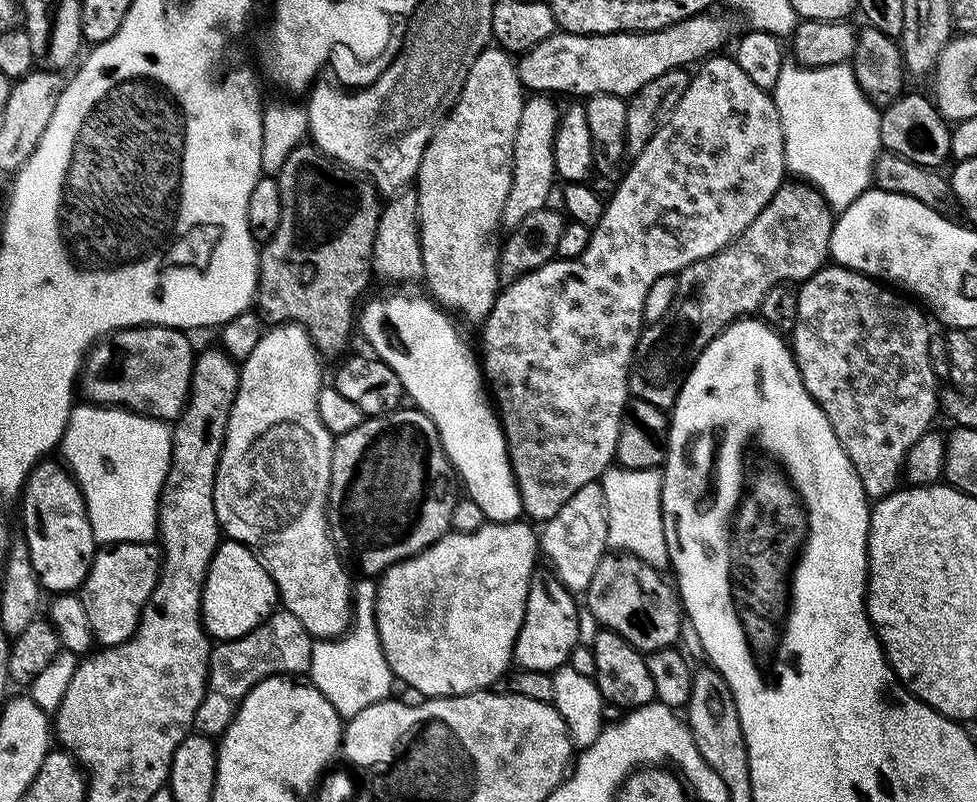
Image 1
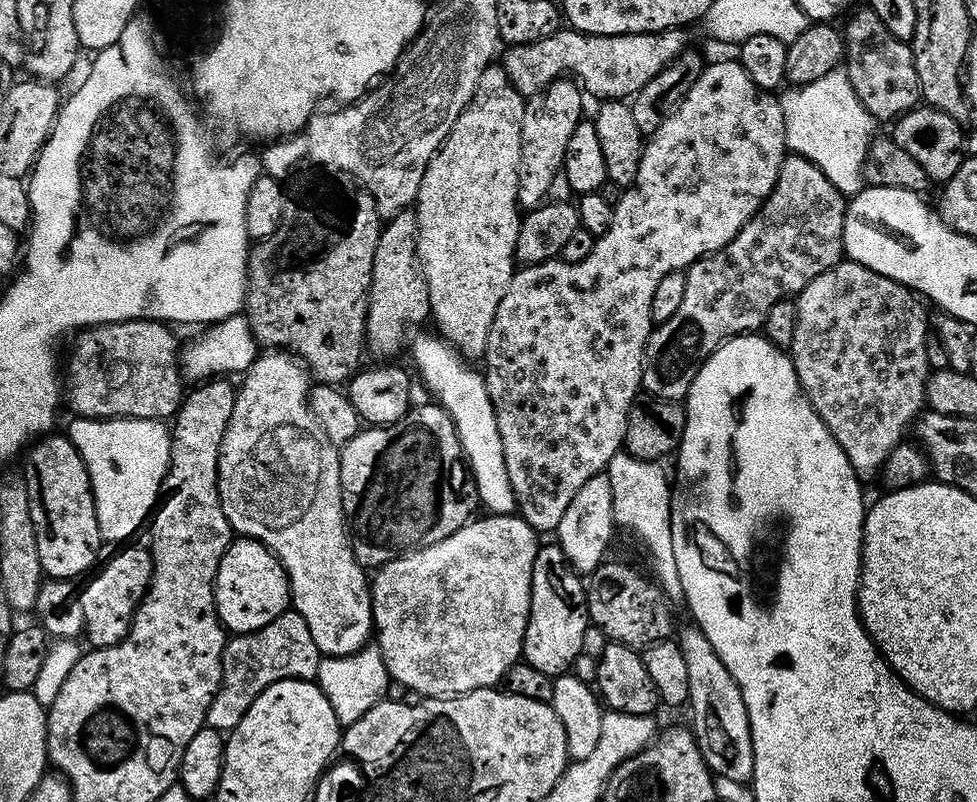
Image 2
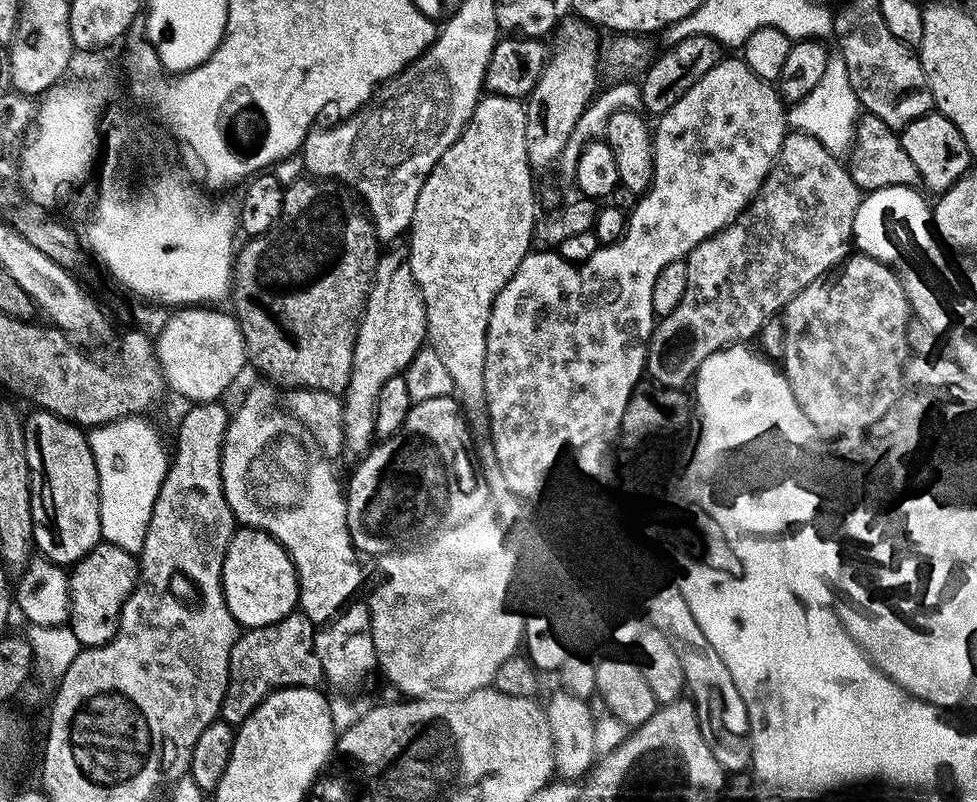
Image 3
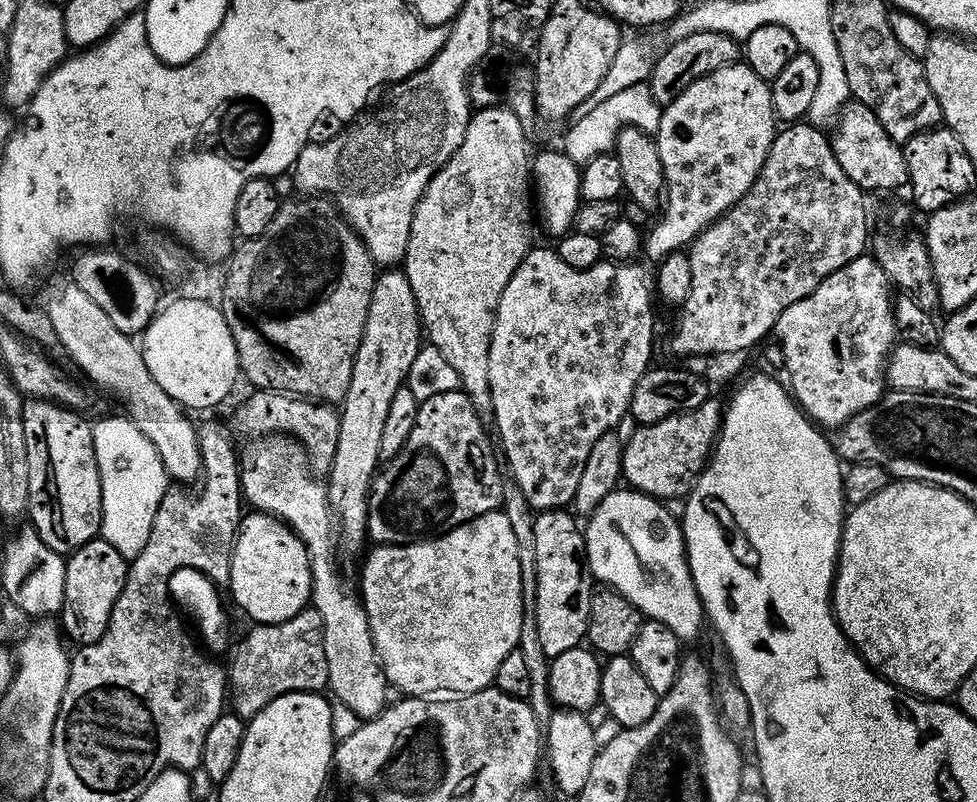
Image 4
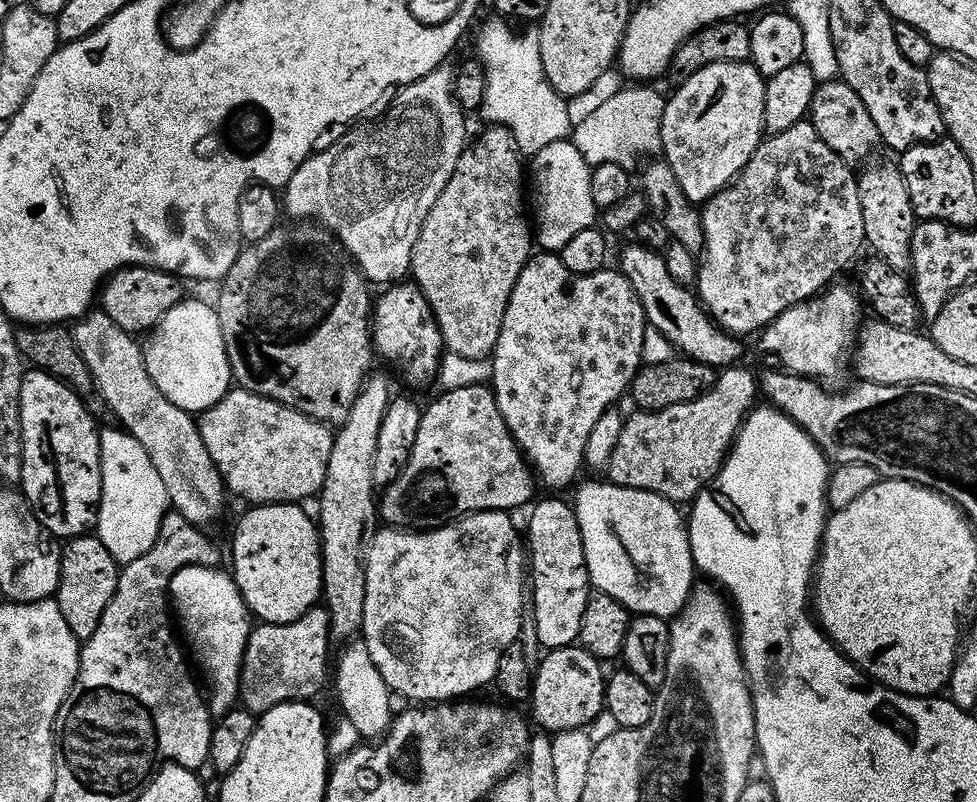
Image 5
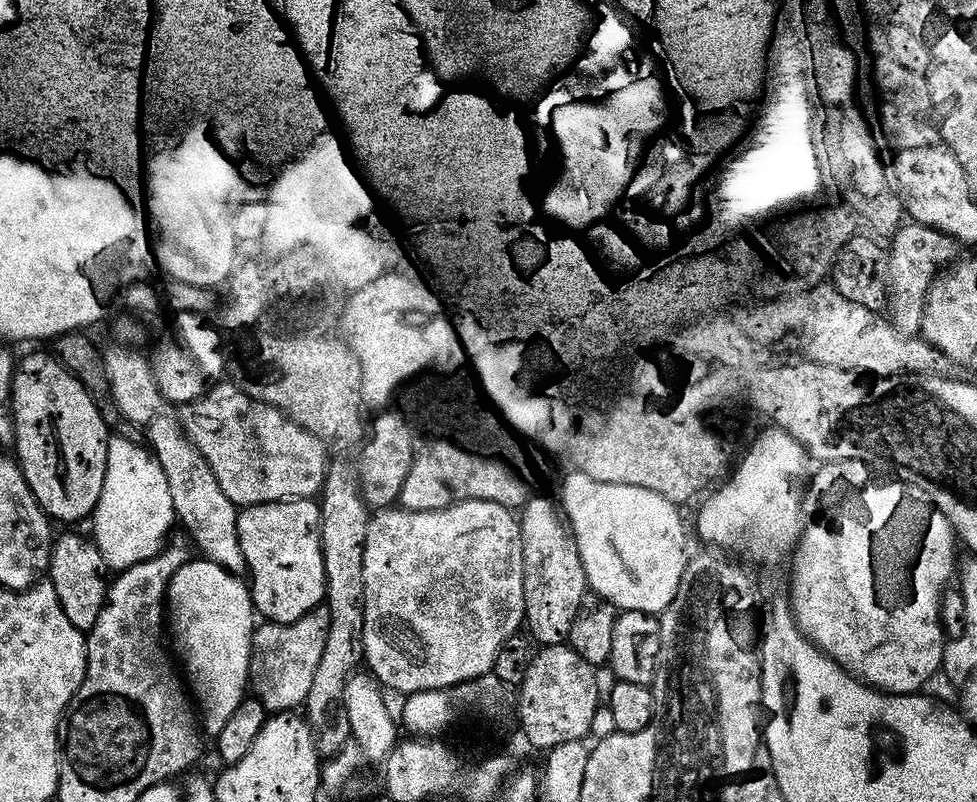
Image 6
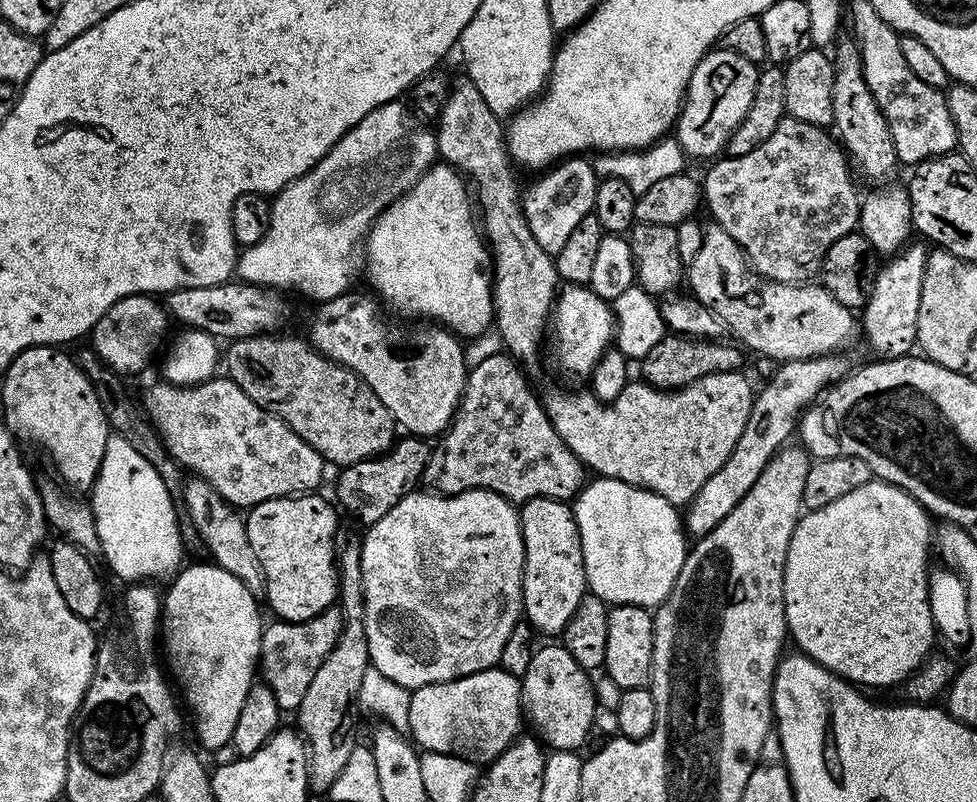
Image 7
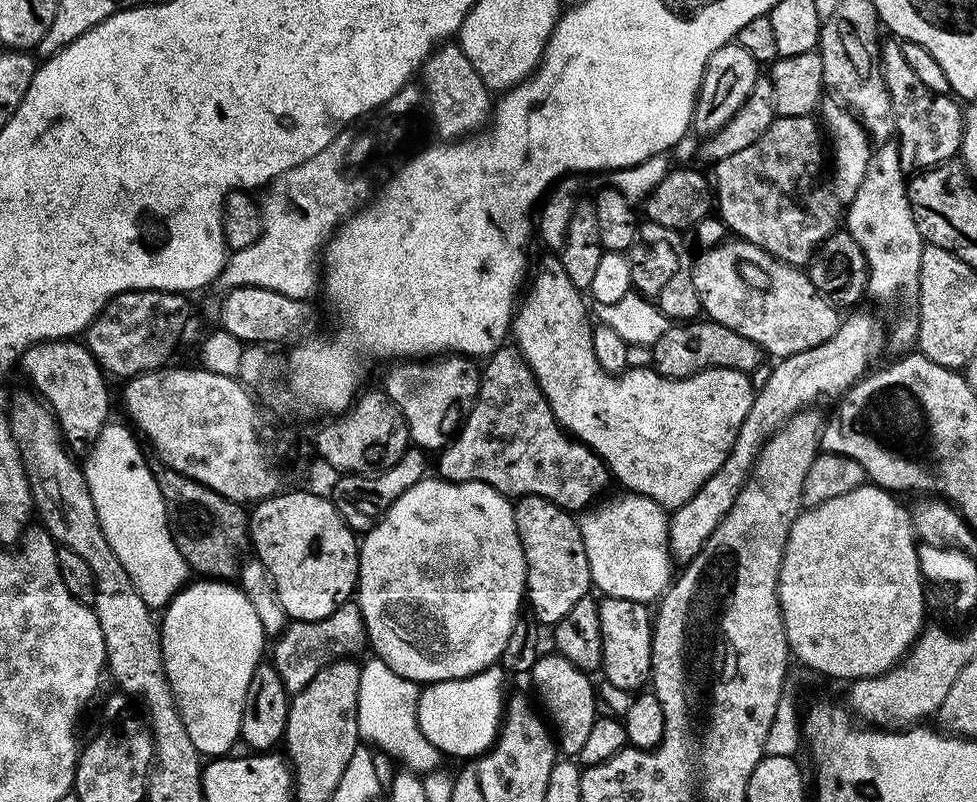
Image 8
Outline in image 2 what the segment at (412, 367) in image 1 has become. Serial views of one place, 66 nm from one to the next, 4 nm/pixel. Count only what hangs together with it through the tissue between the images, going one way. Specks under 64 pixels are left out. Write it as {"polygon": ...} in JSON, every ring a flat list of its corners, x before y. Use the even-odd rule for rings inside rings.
{"polygon":[[439,335,420,336,413,339,412,360,424,379,424,384,433,392,441,408,448,413,456,428,456,437,460,440,471,479,476,485,476,494,481,505,489,513,508,514,516,508,516,495,512,493,510,478,506,474,506,462,502,458,502,438,498,434,498,422,494,414,492,400,484,385,483,375,475,372,458,355,451,344],[468,367,468,368,467,368]]}

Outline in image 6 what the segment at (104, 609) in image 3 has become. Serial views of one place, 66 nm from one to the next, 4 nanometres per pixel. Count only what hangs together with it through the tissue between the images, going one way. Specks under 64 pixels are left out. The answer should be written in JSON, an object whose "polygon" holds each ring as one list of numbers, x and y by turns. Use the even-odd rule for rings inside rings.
{"polygon":[[64,530,52,541,52,553,48,559,47,583,54,586,54,594,58,594,58,602,62,606,62,614,74,622,74,626,82,633,92,631,94,622,98,622,98,614,108,599,110,569,104,563,95,539,79,536,76,530]]}

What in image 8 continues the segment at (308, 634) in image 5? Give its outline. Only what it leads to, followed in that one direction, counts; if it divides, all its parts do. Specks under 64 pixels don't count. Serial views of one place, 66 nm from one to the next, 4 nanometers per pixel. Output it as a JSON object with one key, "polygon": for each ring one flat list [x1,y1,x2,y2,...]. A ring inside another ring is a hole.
{"polygon":[[355,602,343,604,338,610,334,610,334,614,321,620,298,620,289,623,286,629,275,637,274,643,276,645,273,648,271,645,270,648,270,662,278,670,278,678,282,678,289,694,302,691,310,682,310,678,314,678,314,674,318,674,318,670,322,670,326,665,332,664,336,660,355,657,357,655,355,652,369,647,368,632,364,629,364,619,360,613,360,606]]}

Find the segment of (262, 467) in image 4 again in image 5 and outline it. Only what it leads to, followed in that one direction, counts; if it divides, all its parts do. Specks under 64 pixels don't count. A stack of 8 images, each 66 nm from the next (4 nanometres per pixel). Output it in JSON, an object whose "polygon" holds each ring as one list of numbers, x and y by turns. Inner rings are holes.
{"polygon":[[362,640,349,641,339,658,334,664,332,683,336,688,336,694,343,710,343,717,353,723,363,739,379,738,388,730,388,725,394,719,394,713,390,706,390,698,393,693,386,686,382,674,378,674,378,666,370,658,368,647]]}

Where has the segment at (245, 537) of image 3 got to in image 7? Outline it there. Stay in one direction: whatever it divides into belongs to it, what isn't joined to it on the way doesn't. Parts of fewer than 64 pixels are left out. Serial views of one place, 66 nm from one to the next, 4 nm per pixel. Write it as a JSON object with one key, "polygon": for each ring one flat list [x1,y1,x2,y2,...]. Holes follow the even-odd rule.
{"polygon":[[301,494,270,498,247,509,244,520,245,532,255,556,262,562,265,574,264,596,277,613,279,619,302,622,322,614,337,603,340,594,340,573,338,571,338,543,336,544,337,509,327,504,320,494]]}

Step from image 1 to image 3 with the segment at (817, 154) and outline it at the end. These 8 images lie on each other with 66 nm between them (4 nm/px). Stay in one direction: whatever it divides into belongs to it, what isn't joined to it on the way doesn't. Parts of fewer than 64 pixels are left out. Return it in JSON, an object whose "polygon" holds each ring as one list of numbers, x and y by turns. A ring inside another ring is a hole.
{"polygon":[[843,66,822,74,818,86,806,94,797,104,787,109,788,123,795,131,812,136,817,142,833,154,844,154,851,149,852,138,856,135,856,121,862,109,854,94,854,86,850,86,850,74,846,74]]}

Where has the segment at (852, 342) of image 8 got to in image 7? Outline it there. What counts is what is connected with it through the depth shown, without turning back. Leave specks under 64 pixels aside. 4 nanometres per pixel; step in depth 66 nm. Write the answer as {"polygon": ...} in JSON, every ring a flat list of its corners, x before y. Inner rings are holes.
{"polygon":[[909,243,876,273,876,281,862,308,864,336,880,358,906,356,913,351,918,330,918,302,922,302,922,278,929,249,923,243],[840,354,815,356,809,360,785,360,772,376,772,381,764,389,755,393,750,418,746,418,746,430,734,446,730,458,698,490,694,499,688,501,682,523,687,535,692,538,705,536,730,510,738,506,740,499,747,494,750,486,758,482,758,474,781,448,789,443,788,435,795,433,798,421,805,408,809,407,831,385,849,375,850,367]]}

